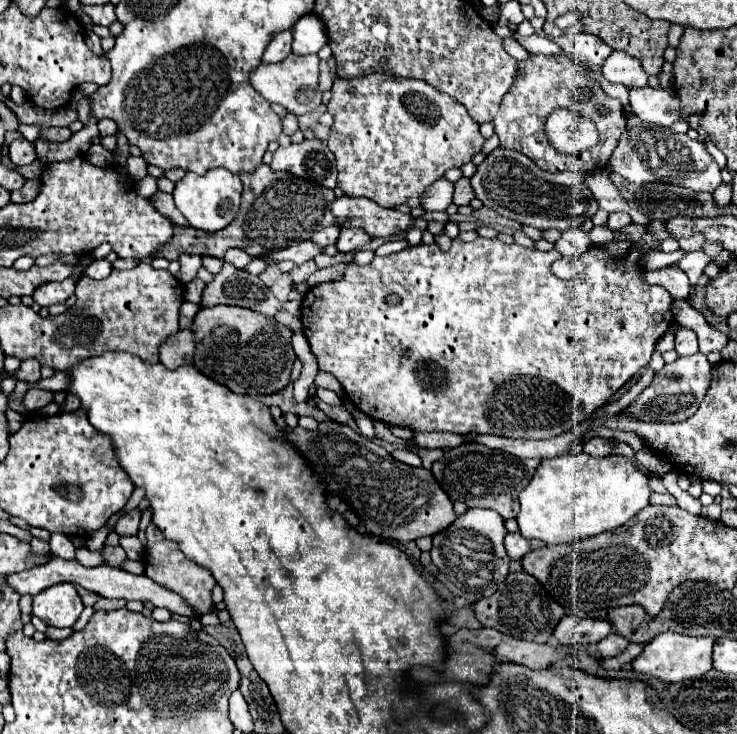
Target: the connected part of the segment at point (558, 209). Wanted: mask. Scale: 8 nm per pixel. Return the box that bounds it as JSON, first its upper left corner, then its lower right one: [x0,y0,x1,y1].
[470,148,598,230]

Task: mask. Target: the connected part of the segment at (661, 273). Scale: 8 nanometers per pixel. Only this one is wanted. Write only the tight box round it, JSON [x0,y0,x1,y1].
[646,266,690,300]

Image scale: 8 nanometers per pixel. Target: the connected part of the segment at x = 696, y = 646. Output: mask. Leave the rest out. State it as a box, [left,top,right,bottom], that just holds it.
[632,632,716,682]

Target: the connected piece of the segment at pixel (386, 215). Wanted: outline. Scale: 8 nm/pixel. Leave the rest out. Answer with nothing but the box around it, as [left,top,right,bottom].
[332,198,414,238]

